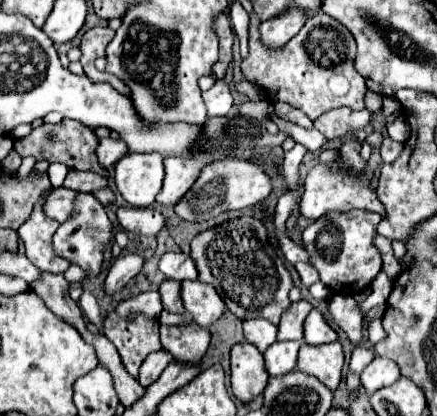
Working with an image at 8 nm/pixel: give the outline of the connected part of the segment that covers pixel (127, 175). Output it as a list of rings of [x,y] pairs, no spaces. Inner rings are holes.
[[[128,153],[116,163],[116,189],[132,207],[150,207],[162,189],[160,153]]]

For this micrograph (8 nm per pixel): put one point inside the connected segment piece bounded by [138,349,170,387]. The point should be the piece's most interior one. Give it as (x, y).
(156, 362)

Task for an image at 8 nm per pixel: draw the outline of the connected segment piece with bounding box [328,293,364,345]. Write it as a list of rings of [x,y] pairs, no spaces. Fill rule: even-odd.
[[[336,293],[328,304],[328,310],[338,327],[342,327],[348,335],[348,339],[358,345],[362,339],[362,321],[364,315],[359,310],[352,295]]]

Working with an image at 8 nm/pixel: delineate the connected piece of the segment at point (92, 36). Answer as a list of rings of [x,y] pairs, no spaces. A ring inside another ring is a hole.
[[[92,27],[92,29],[88,29],[88,31],[82,35],[82,43],[80,43],[80,51],[82,51],[80,63],[82,63],[82,67],[84,67],[84,73],[86,73],[94,83],[106,81],[106,83],[110,83],[118,93],[128,95],[128,93],[126,93],[126,85],[124,85],[118,77],[114,77],[114,75],[110,75],[110,73],[100,73],[100,71],[94,67],[94,59],[96,59],[96,57],[102,57],[102,53],[106,51],[108,43],[112,41],[112,37],[114,37],[114,31],[112,31],[110,27]]]

